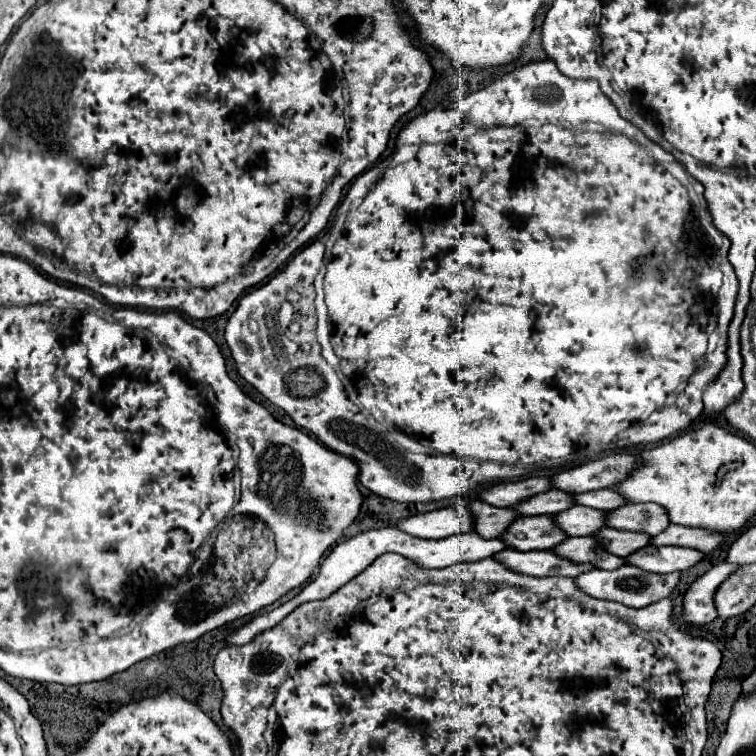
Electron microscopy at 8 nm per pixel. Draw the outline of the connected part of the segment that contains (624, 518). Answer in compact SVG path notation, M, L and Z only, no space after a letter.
M648 502L648 504L626 504L622 508L616 508L614 512L608 512L606 524L618 530L634 530L656 536L662 532L662 528L668 528L672 522L662 506Z

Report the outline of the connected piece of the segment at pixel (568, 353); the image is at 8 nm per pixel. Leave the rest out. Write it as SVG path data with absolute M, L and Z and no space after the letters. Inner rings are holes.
M540 60L540 62L528 62L528 64L524 64L524 66L520 66L520 68L514 68L514 70L512 70L512 72L508 72L508 74L504 74L504 76L502 76L502 78L498 78L498 80L494 80L494 82L492 82L492 84L490 84L490 86L486 86L486 88L482 88L482 90L479 90L479 91L476 91L476 92L473 92L473 93L470 93L470 94L467 94L467 95L466 95L466 96L464 96L464 97L463 97L463 99L462 99L462 100L455 100L455 101L454 101L454 102L453 102L453 103L452 103L452 104L450 104L450 105L449 105L449 106L448 106L448 108L434 108L434 110L430 110L430 112L426 112L426 114L420 114L420 115L419 115L419 116L416 116L416 118L414 118L414 120L410 120L410 122L409 122L409 123L408 123L408 124L407 124L407 125L406 125L406 126L404 126L404 127L403 127L403 128L402 128L402 129L401 129L401 130L400 130L400 132L399 132L399 134L398 134L398 137L397 137L397 138L396 138L396 149L395 149L395 152L394 152L394 153L393 153L393 155L392 155L392 156L391 156L391 158L390 158L390 159L389 159L389 161L390 161L390 162L391 162L391 164L392 164L392 163L394 163L394 168L388 168L388 170L386 170L386 172L384 172L384 176L382 176L382 178L380 178L380 180L378 180L378 182L376 182L376 181L377 181L377 178L372 178L372 169L374 169L374 167L372 167L372 168L370 168L370 169L369 169L369 170L367 170L367 171L365 171L365 172L364 172L364 173L362 173L362 174L361 174L361 175L359 175L359 176L358 176L358 177L357 177L357 178L356 178L356 179L355 179L355 180L354 180L354 181L353 181L353 183L352 183L352 184L351 184L351 187L350 187L350 189L349 189L349 191L348 191L348 193L347 193L347 194L346 194L346 196L345 196L345 197L344 197L344 199L345 199L345 200L343 200L343 201L342 201L342 202L341 202L341 203L340 203L340 205L339 205L339 207L340 207L340 208L338 208L338 209L337 209L337 211L336 211L336 214L335 214L335 217L334 217L334 220L333 220L333 223L332 223L332 225L331 225L331 228L330 228L330 230L329 230L329 234L328 234L328 233L327 233L327 234L326 234L326 235L324 235L324 236L323 236L323 237L320 237L320 238L318 238L318 240L316 240L316 242L310 242L310 244L308 244L308 246L306 246L306 248L304 248L304 250L300 250L300 252L298 252L298 254L296 254L296 256L294 256L294 258L292 258L292 260L290 260L290 262L288 262L288 264L286 264L286 268L284 268L284 270L282 270L282 272L278 272L278 274L276 274L276 276L274 276L274 278L272 278L272 280L268 280L268 282L266 282L266 284L262 284L262 286L258 286L258 288L254 288L254 290L252 290L252 292L248 292L248 294L244 294L244 296L242 296L242 300L240 300L240 302L238 302L238 308L236 308L236 310L234 310L234 314L232 314L232 316L230 316L230 320L228 320L228 324L226 324L226 342L228 342L228 346L230 346L230 352L232 352L232 358L234 358L234 360L236 360L236 366L238 366L238 372L240 372L240 376L242 376L242 378L244 378L244 380L246 380L246 382L250 382L250 384L252 384L252 386L254 386L254 388L256 388L256 390L258 390L258 392L260 392L260 394L264 394L264 396L266 396L266 398L268 398L268 400L270 400L270 402L272 402L272 404L276 404L276 406L280 406L280 408L282 408L282 410L286 410L286 412L288 412L288 416L290 416L290 418L292 418L292 420L294 420L294 422L296 422L296 424L298 424L298 426L300 426L300 428L304 428L304 430L308 430L308 432L310 432L310 434L314 434L314 436L316 436L316 438L318 438L318 440L320 440L320 442L322 442L322 444L324 444L324 446L328 446L328 448L332 448L332 450L334 450L334 452L338 452L338 454L342 454L342 456L346 456L346 458L350 458L350 460L354 460L354 462L358 462L358 466L360 466L360 482L362 482L362 486L366 486L366 488L368 488L368 490L372 490L372 492L374 492L374 494L376 494L376 496L380 496L380 498L388 498L388 500L394 500L394 502L406 502L406 504L418 504L418 502L432 502L432 500L446 500L446 498L454 498L454 496L466 496L466 494L470 494L470 492L472 492L472 490L476 490L476 488L478 488L478 486L484 486L484 484L492 484L492 482L500 482L500 480L512 480L512 478L522 478L522 476L526 476L526 474L532 474L532 472L534 472L534 468L532 468L532 466L530 466L530 464L541 464L541 468L553 468L553 469L558 469L558 468L559 468L559 467L560 467L560 466L565 466L565 467L566 467L566 466L567 466L567 467L572 467L572 466L575 466L575 465L579 465L579 464L582 464L582 463L584 463L584 462L586 462L586 461L587 461L587 460L592 460L592 459L594 459L594 458L596 458L596 457L597 457L597 456L598 456L598 455L599 455L599 454L601 454L601 453L602 453L602 452L604 452L604 451L608 451L608 450L614 450L614 449L626 449L626 448L628 448L628 447L630 447L630 446L638 446L638 444L650 444L650 442L652 442L652 444L654 444L654 442L660 442L660 440L664 440L664 438L670 438L670 436L676 436L676 434L680 434L680 432L684 432L684 430L688 430L688 428L690 428L690 426L692 426L692 422L694 422L694 420L696 420L696 418L698 418L698 416L700 416L700 414L702 414L702 394L704 394L704 388L706 388L706 386L710 386L710 384L712 384L712 382L714 382L714 380L716 380L716 378L718 378L718 374L720 374L720 372L722 372L722 370L724 370L724 366L726 366L726 348L728 348L728 324L730 324L730 320L732 320L732 316L734 316L734 302L736 302L736 292L738 292L738 280L736 280L736 274L734 274L734 268L732 268L732 264L730 264L730 262L726 262L726 264L722 264L722 268L720 268L720 262L718 262L718 252L722 252L722 260L728 260L728 258L727 258L727 255L728 255L728 251L729 251L729 248L730 248L730 245L731 245L731 243L730 243L730 241L729 241L729 239L727 239L727 237L726 237L726 236L725 236L725 235L724 235L724 234L723 234L723 233L722 233L722 232L720 232L720 231L719 231L719 230L718 230L718 229L717 229L717 228L716 228L716 227L715 227L715 226L714 226L714 224L713 224L713 223L712 223L712 221L713 221L713 219L712 219L712 216L711 216L711 214L710 214L710 212L709 212L709 209L708 209L708 203L707 203L707 201L706 201L706 199L705 199L705 197L704 197L704 187L703 187L703 186L702 186L702 184L700 184L700 182L698 182L698 181L697 181L697 180L696 180L696 179L695 179L695 178L693 178L693 177L692 177L692 176L691 176L691 175L690 175L690 174L689 174L689 173L688 173L688 172L687 172L687 171L686 171L686 170L685 170L685 168L684 168L684 167L683 167L683 166L682 166L682 164L681 164L681 163L680 163L680 162L679 162L679 161L678 161L678 160L676 160L676 158L675 158L675 157L674 157L674 156L673 156L673 155L672 155L672 154L670 154L670 153L669 153L669 152L667 152L667 151L666 151L666 150L664 150L664 149L663 149L663 148L662 148L662 147L661 147L661 146L660 146L660 145L658 145L658 144L656 144L656 143L654 143L654 142L652 142L652 140L648 140L648 138L646 138L646 134L644 134L644 132L642 132L642 130L638 130L638 128L636 128L636 126L634 126L634 124L630 124L630 122L628 122L628 126L626 126L626 122L628 122L628 120L624 120L624 118L622 118L622 116L620 116L620 114L618 114L618 110L616 110L616 108L614 108L614 104L612 104L612 102L610 102L610 100L608 100L608 98L606 98L606 96L604 96L604 94L602 94L602 90L600 90L600 86L598 86L598 84L596 84L596 82L594 82L594 80L572 80L572 78L568 78L568 76L564 76L564 74L562 74L562 72L560 72L560 70L558 70L558 68L556 68L556 64L554 64L554 62L552 62L552 60ZM464 124L486 124L486 127L485 127L485 128L480 128L480 130L478 130L478 132L476 132L476 134L472 134L472 136L468 136L468 138L450 138L450 140L444 140L444 138L446 138L446 134L448 134L448 132L450 132L450 130L454 130L454 128L462 128L462 126L464 126ZM688 215L690 215L690 216L694 216L694 218L695 218L695 219L696 219L696 220L701 220L701 223L686 223L686 230L690 230L690 232L688 232L688 234L699 234L699 233L703 233L703 234L708 234L708 244L710 244L710 256L714 256L714 258L706 258L706 260L704 260L704 262L700 262L700 260L698 260L698 258L696 258L696 248L682 248L682 246L684 246L684 244L682 244L682 238L684 238L684 222L686 222L686 216L688 216ZM326 247L327 247L327 248L328 248L328 249L329 249L329 250L328 250L328 251L330 251L330 253L329 253L329 254L332 254L332 257L326 257L326 255L325 255L325 253L326 253ZM716 292L718 292L718 294L717 294L717 296L716 296L716 300L717 300L717 301L716 301L716 304L715 304L715 308L716 308L716 309L715 309L715 311L716 311L716 314L715 314L715 316L716 316L716 330L714 330L714 334L712 334L712 336L710 336L710 332L712 332L712 328L714 328L714 316L708 316L708 318L706 318L706 322L700 322L700 320L704 320L704 316L702 316L702 314L694 314L694 308L696 308L696 306L698 306L698 304L702 304L702 302L700 302L700 296L706 296L706 298L708 298L708 296L712 296L712 294L716 294ZM286 301L288 301L288 302L290 302L290 303L291 303L291 305L292 305L292 306L293 306L293 308L294 308L294 310L295 310L295 313L294 313L294 314L293 314L293 315L292 315L292 320L291 320L291 323L292 323L292 322L293 322L293 320L297 320L297 321L298 321L298 310L300 310L300 312L302 312L302 314L306 314L306 316L308 316L308 314L312 314L312 316L314 316L314 324L316 324L316 326L314 326L314 334L312 334L312 336L314 336L314 340L316 340L316 342L312 342L312 344L311 344L311 345L312 345L312 350L311 350L311 351L310 351L310 352L308 352L308 353L305 353L305 352L302 352L302 350L300 350L300 348L299 348L299 346L298 346L298 344L297 344L297 343L296 343L296 342L297 342L297 339L301 339L301 338L302 338L302 334L300 334L300 332L299 332L299 333L298 333L298 334L297 334L297 336L296 336L296 337L295 337L295 339L296 339L296 340L294 340L294 339L293 339L293 340L292 340L292 339L290 339L290 338L289 338L289 336L288 336L288 335L287 335L287 334L290 334L290 333L291 333L291 332L290 332L290 331L289 331L289 329L288 329L288 328L289 328L289 326L288 326L288 327L287 327L287 325L284 325L284 324L282 324L282 322L281 322L281 321L279 321L279 316L278 316L278 315L277 315L277 314L278 314L278 311L279 311L279 310L280 310L280 308L281 308L281 307L282 307L282 304L284 304L284 302L286 302ZM284 351L297 351L297 352L296 352L296 353L297 353L297 354L296 354L296 353L295 353L295 354L294 354L294 356L292 356L292 360L290 360L290 358L288 358L288 354L286 354L286 352L284 352ZM296 370L308 370L308 372L310 372L310 374L300 374L300 376L298 376L298 374L296 374Z

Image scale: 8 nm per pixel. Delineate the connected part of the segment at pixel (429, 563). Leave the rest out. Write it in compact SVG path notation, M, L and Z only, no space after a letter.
M388 526L388 528L380 528L380 530L368 530L368 532L360 532L356 534L354 538L350 540L344 540L340 542L322 562L320 570L318 570L318 576L308 582L304 586L304 590L294 596L292 600L288 600L286 604L280 604L276 606L274 610L266 612L266 614L260 614L256 616L254 620L250 620L246 626L242 626L240 630L236 630L228 642L230 644L248 644L252 642L258 634L266 632L266 630L272 630L282 618L286 618L294 608L298 608L300 604L304 602L312 602L312 600L324 600L328 598L332 592L336 592L338 588L342 588L344 584L348 584L354 576L358 576L362 570L366 570L378 556L386 554L386 552L396 552L396 554L402 554L410 560L414 560L416 564L424 566L424 568L446 568L446 566L452 566L456 562L478 562L478 560L484 560L484 558L492 558L494 554L506 550L508 544L502 540L502 538L492 538L492 540L486 540L482 536L478 536L476 532L470 532L470 534L456 534L456 536L450 536L450 538L442 538L442 540L424 540L424 538L418 538L418 536L412 536L396 526Z

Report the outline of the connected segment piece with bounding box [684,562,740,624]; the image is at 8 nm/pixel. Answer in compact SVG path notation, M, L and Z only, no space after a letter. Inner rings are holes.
M720 562L714 568L710 568L704 576L700 576L684 594L684 620L690 624L708 624L716 620L716 602L714 594L718 586L734 574L740 566Z

